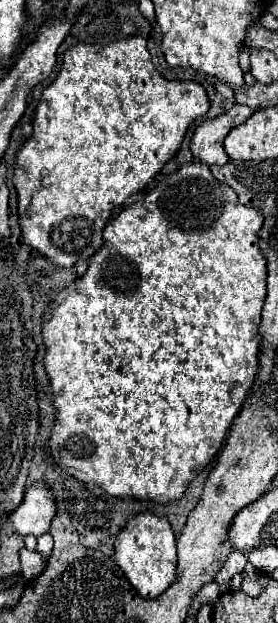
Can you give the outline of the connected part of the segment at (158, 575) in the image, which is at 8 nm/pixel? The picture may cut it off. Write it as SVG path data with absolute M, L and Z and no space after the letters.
M150 511L130 517L116 535L114 559L140 597L154 599L164 593L176 577L176 537L168 517L158 517Z

